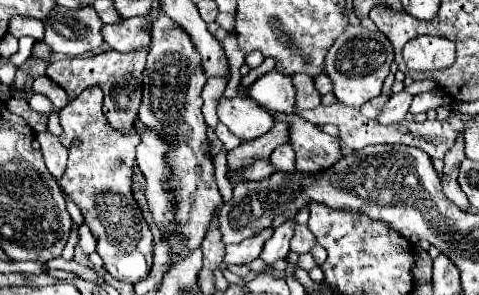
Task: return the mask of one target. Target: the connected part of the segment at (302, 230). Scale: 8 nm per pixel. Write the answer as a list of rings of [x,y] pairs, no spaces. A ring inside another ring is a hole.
[[[298,223],[296,225],[296,233],[294,233],[292,241],[290,241],[290,249],[300,255],[300,253],[308,253],[314,245],[316,245],[316,237],[308,229],[308,225],[306,223]]]

